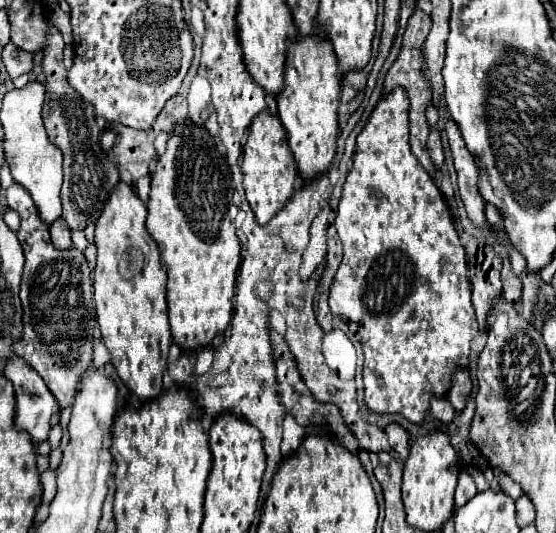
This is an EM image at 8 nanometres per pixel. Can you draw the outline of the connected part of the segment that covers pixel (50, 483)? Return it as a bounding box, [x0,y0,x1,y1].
[42,470,56,504]

